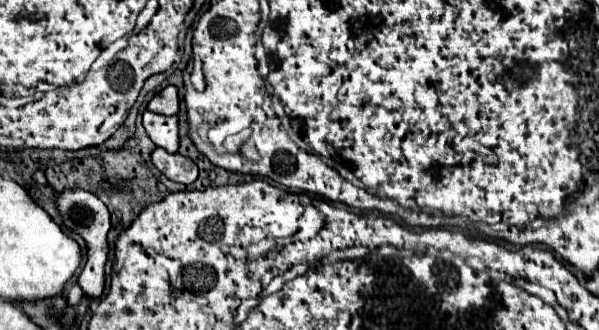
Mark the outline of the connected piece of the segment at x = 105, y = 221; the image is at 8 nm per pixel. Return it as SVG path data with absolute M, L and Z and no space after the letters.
M67 189L67 191L59 193L57 209L61 213L65 229L81 235L85 239L85 245L87 245L87 263L85 263L83 271L79 273L77 283L79 283L85 297L89 297L89 299L101 297L103 285L105 285L105 273L103 271L105 271L107 253L109 253L109 243L107 243L107 233L111 229L109 211L107 211L105 203L99 197L95 197L89 191L83 191L83 189Z

